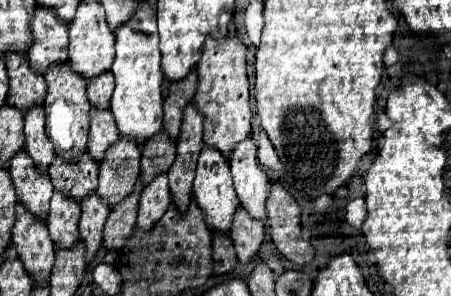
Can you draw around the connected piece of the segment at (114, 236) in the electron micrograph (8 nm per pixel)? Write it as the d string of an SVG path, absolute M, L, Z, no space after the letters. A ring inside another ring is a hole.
M141 177L137 179L137 187L129 197L125 197L117 207L111 207L111 215L105 223L105 233L103 233L103 243L107 249L119 251L123 247L123 241L133 233L135 221L137 221L137 205L139 205L139 195L141 195L143 183Z

